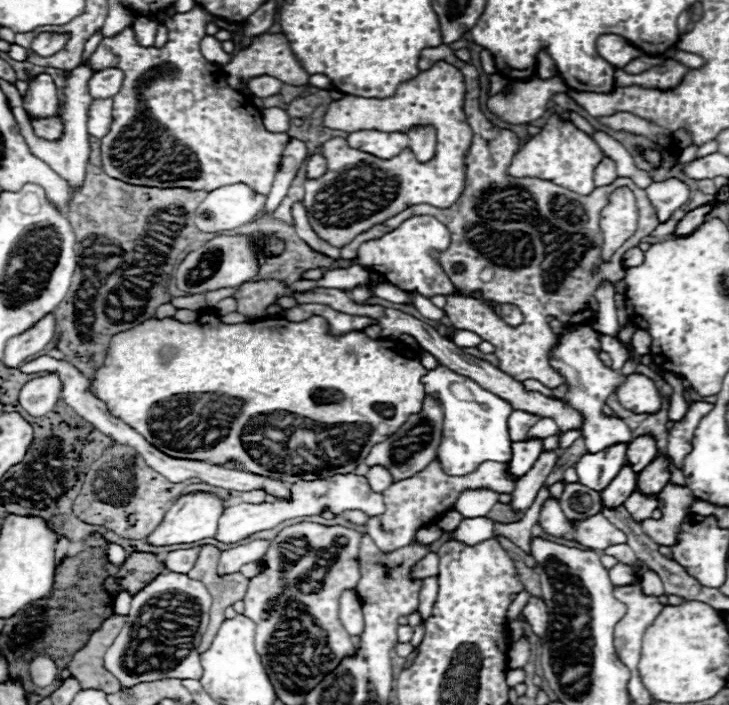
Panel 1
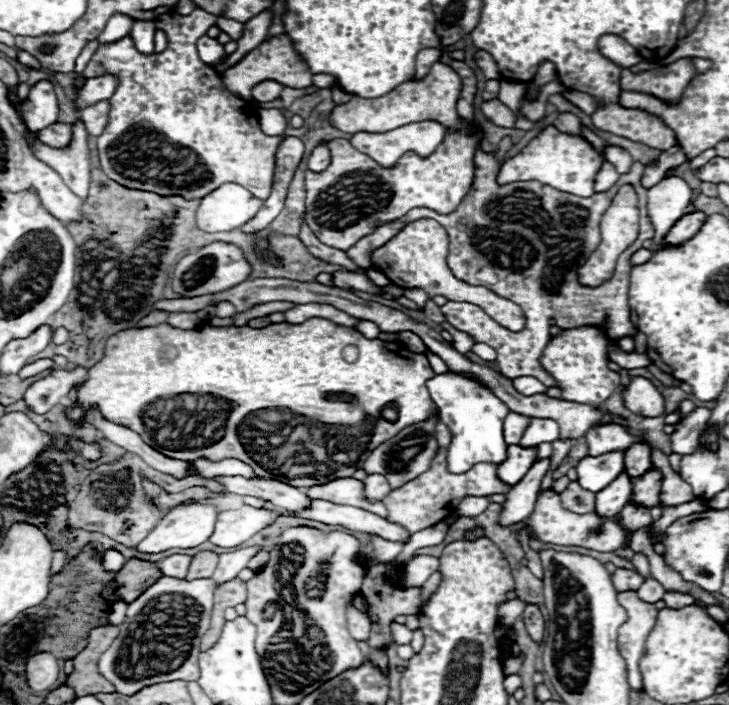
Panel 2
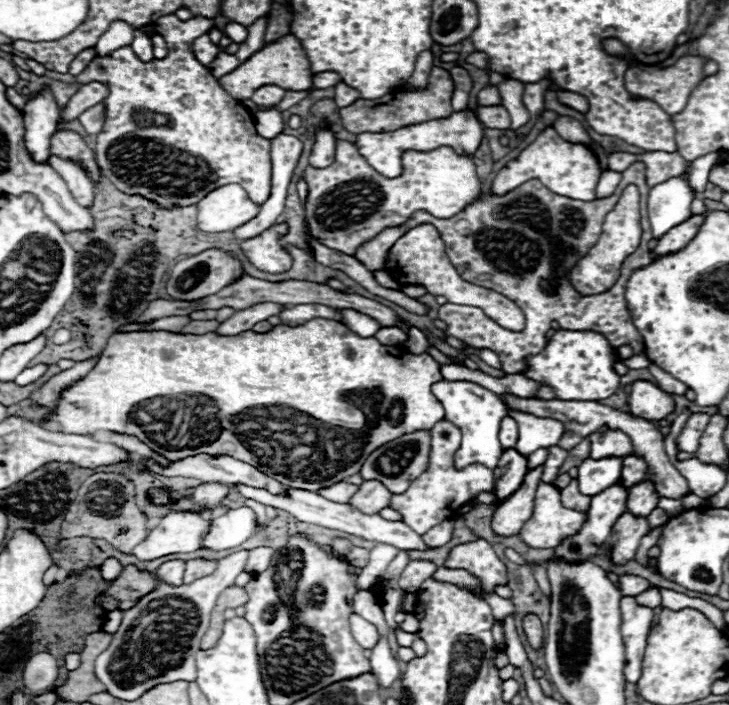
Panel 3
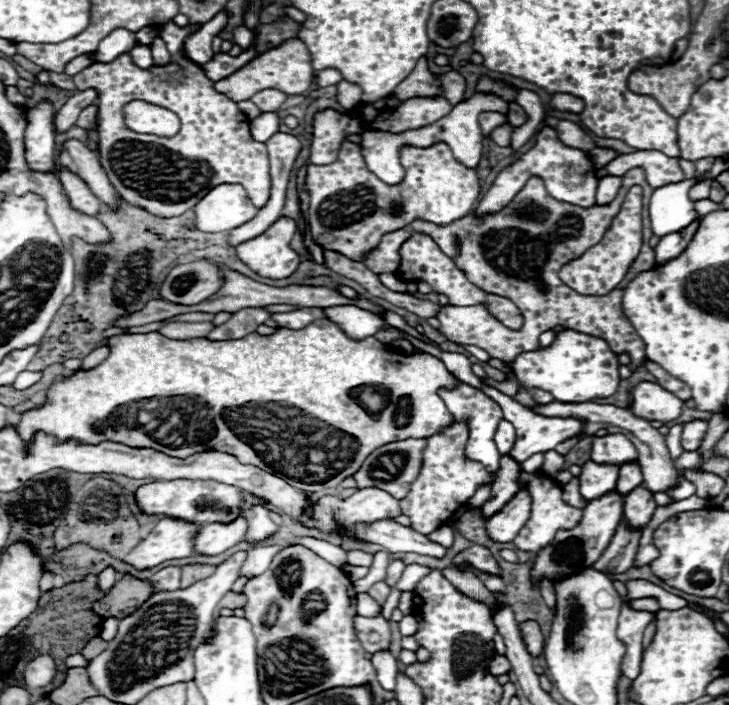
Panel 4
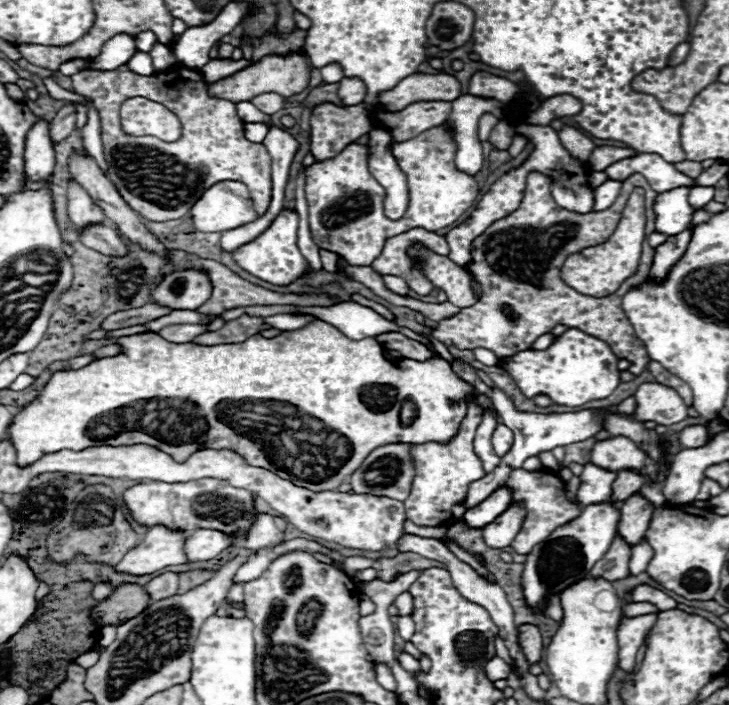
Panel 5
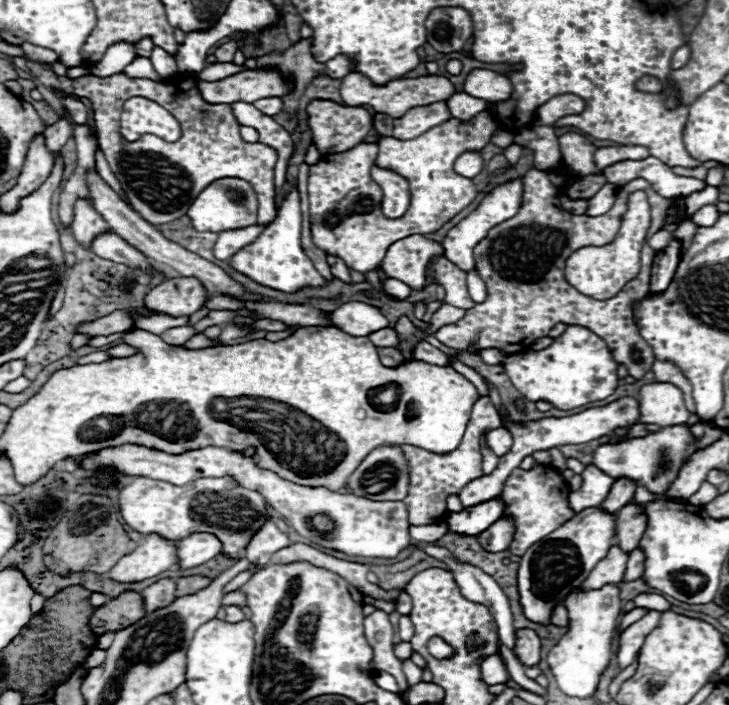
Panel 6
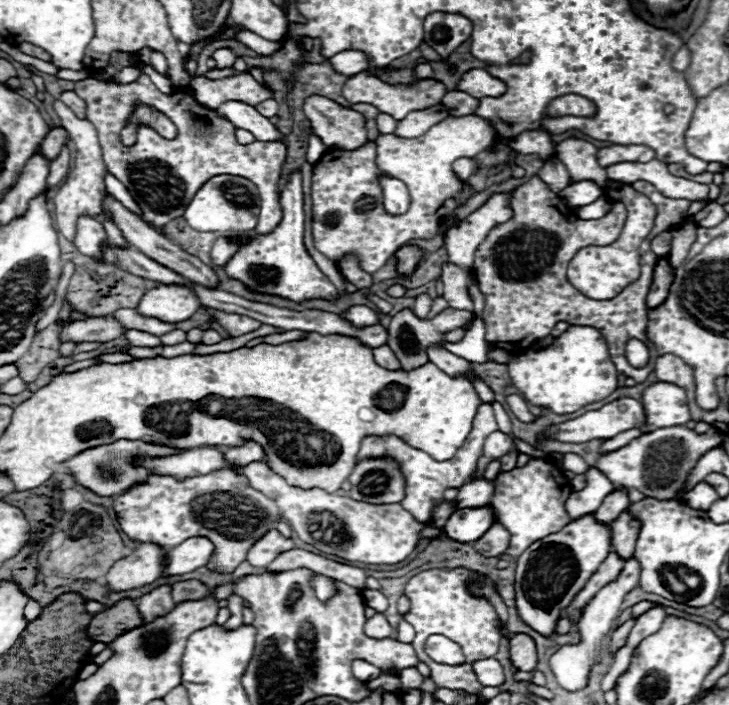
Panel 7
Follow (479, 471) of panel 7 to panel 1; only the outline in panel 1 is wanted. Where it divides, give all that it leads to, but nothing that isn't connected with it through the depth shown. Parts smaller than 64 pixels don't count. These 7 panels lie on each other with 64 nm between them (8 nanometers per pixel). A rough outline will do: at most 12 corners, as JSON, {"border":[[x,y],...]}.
{"border":[[514,410],[508,416],[508,436],[512,442],[524,434],[540,416]]}

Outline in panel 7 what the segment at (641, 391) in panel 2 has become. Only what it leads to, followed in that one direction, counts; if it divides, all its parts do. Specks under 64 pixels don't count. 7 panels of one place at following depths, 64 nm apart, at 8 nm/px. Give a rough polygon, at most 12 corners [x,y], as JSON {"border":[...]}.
{"border":[[656,382],[642,392],[656,428],[692,420],[686,390]]}

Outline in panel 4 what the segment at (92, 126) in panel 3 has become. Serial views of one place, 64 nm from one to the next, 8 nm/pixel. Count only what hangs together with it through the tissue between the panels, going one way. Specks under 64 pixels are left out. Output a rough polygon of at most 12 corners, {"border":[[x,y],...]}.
{"border":[[94,104],[80,112],[76,126],[92,128],[96,108]]}

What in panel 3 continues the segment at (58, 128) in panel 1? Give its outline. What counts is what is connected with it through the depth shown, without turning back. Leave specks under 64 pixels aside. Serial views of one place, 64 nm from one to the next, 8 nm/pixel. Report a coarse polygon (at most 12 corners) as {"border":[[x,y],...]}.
{"border":[[56,130],[52,154],[78,162],[94,184],[102,170],[76,132]]}

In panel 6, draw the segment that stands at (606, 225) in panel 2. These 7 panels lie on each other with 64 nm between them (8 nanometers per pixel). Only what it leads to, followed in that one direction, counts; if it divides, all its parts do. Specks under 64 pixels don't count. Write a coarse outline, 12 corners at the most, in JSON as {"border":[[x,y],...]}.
{"border":[[644,192],[628,196],[614,242],[566,262],[580,294],[608,300],[640,272],[650,228]]}

